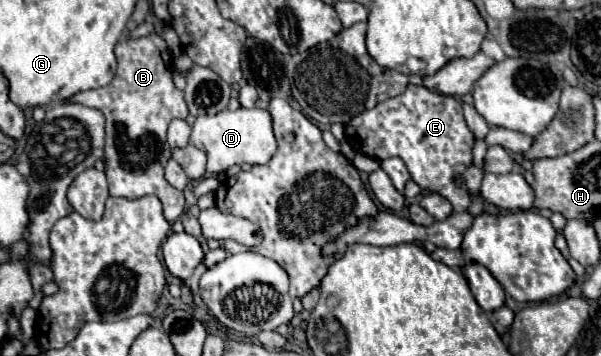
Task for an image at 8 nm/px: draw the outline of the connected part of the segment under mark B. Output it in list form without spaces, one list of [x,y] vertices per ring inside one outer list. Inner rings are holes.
[[[157,33],[139,39],[125,35],[115,45],[115,57],[119,67],[107,87],[83,91],[73,95],[69,101],[99,109],[107,119],[105,175],[109,181],[109,193],[127,199],[155,195],[163,205],[165,219],[175,221],[185,211],[185,197],[163,177],[163,167],[171,157],[167,127],[171,119],[187,117],[189,111],[183,91],[175,89],[173,85],[173,61],[167,43]]]

